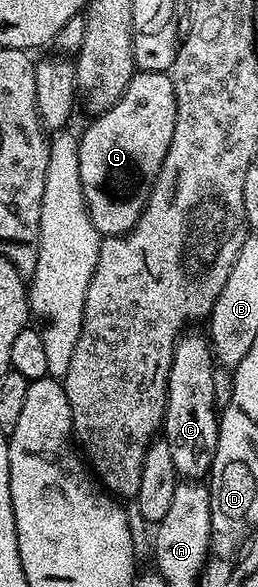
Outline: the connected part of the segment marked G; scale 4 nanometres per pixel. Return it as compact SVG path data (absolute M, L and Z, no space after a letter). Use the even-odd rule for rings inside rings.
M135 70L128 89L102 115L95 115L89 120L86 132L81 132L78 140L80 149L80 185L84 189L84 201L96 225L99 236L127 235L142 216L150 190L154 187L156 177L168 157L168 145L172 145L172 129L176 129L176 93L172 77L165 71L146 72Z

